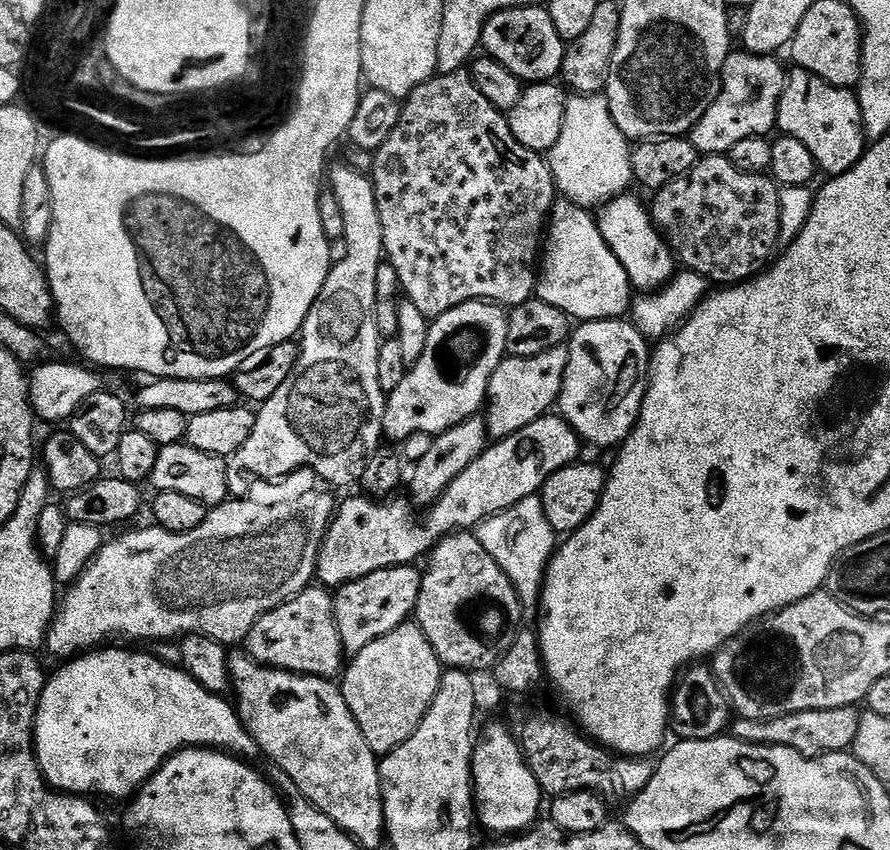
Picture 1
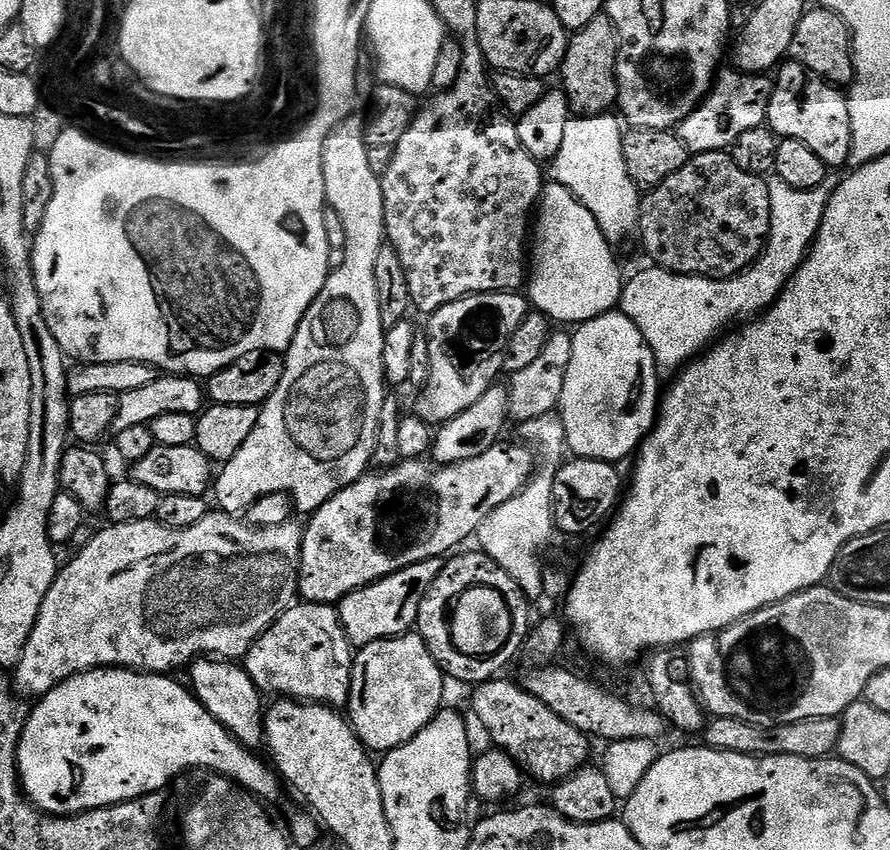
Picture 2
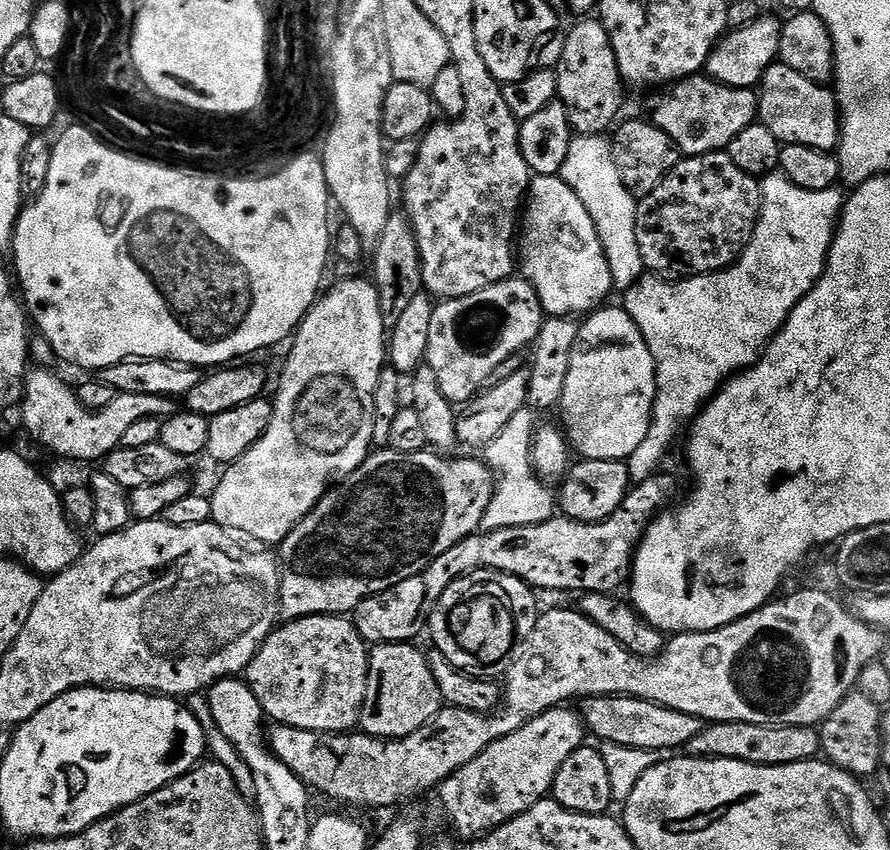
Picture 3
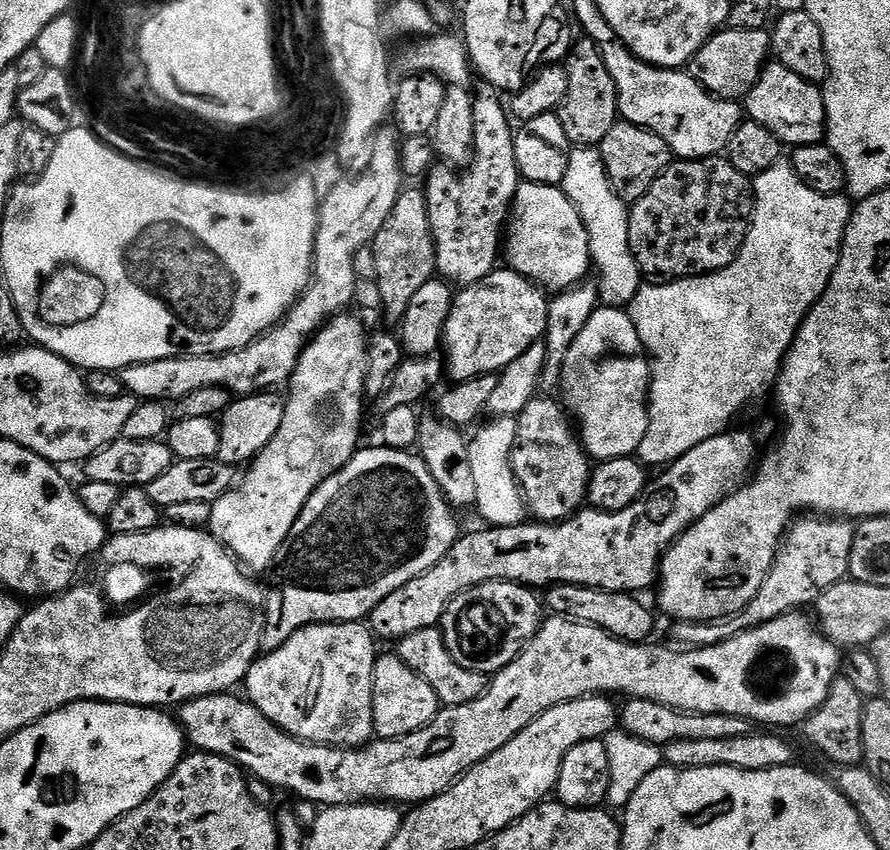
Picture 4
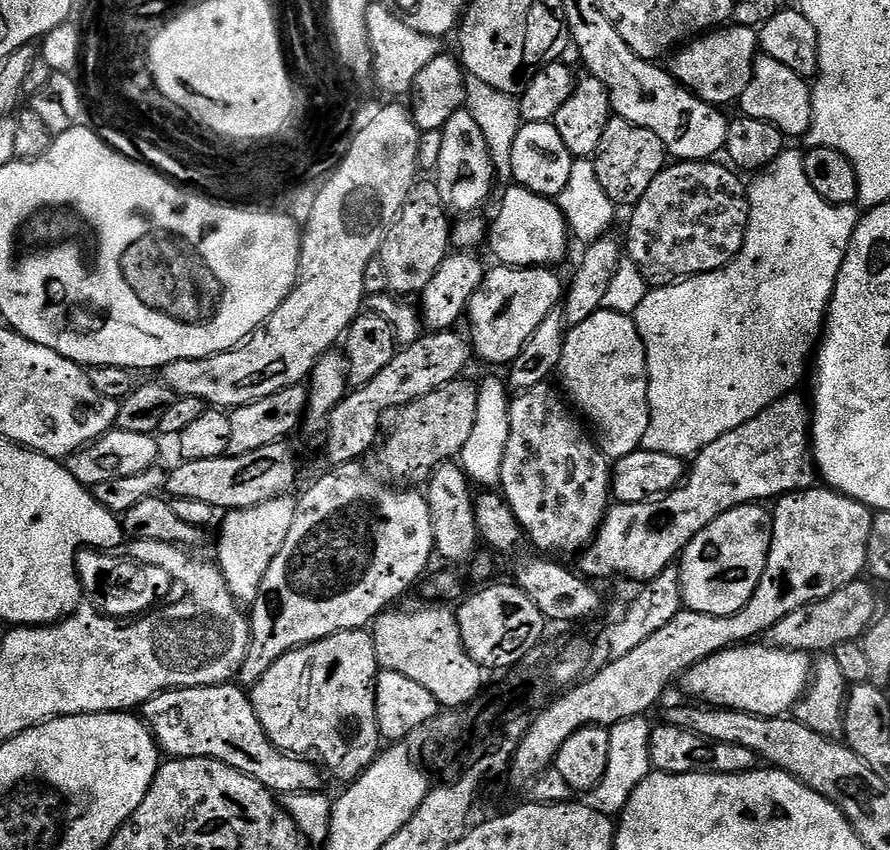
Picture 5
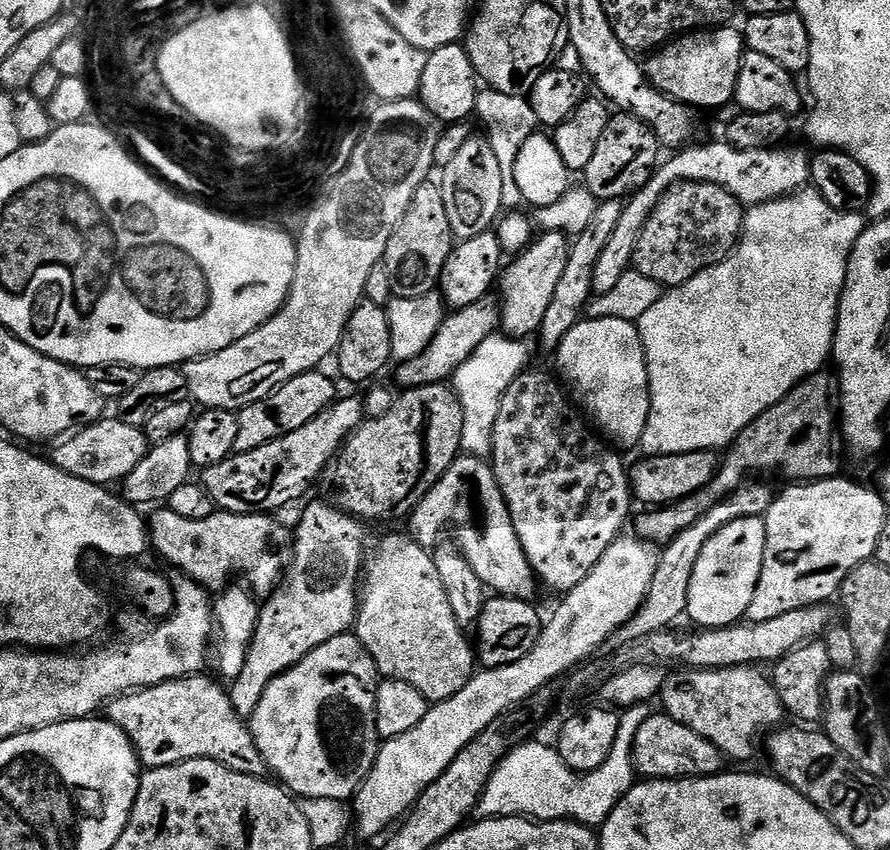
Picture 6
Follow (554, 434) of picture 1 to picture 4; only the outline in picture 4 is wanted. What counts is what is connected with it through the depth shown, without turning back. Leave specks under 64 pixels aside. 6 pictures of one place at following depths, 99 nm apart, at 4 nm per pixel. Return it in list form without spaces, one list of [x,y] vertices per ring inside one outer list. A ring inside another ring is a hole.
[[[385,446],[377,447],[361,447],[350,458],[350,462],[346,462],[346,466],[342,466],[342,470],[338,470],[333,476],[326,478],[326,482],[322,482],[322,486],[318,486],[318,490],[314,490],[314,494],[310,494],[302,514],[298,514],[298,522],[294,522],[286,542],[282,542],[282,546],[276,551],[272,567],[267,573],[267,576],[269,575],[268,584],[266,583],[264,594],[264,629],[260,639],[260,647],[264,652],[278,650],[278,646],[286,643],[295,632],[311,624],[351,624],[363,621],[372,613],[374,606],[378,606],[378,602],[382,602],[382,598],[394,594],[394,590],[402,590],[402,586],[406,586],[406,582],[418,578],[418,574],[426,574],[426,570],[430,570],[430,566],[437,564],[450,550],[450,546],[454,546],[454,542],[458,538],[457,513],[442,494],[438,482],[434,482],[434,474],[430,474],[426,462],[411,451],[400,451]]]

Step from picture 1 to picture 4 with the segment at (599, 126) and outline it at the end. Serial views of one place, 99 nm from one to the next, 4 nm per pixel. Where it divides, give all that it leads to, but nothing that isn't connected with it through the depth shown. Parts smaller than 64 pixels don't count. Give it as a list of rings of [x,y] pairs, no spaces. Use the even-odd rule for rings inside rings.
[[[576,146],[569,151],[566,178],[562,185],[586,226],[595,271],[600,271],[600,302],[606,308],[627,309],[642,286],[642,273],[630,250],[629,205],[610,186],[599,151],[592,146]]]

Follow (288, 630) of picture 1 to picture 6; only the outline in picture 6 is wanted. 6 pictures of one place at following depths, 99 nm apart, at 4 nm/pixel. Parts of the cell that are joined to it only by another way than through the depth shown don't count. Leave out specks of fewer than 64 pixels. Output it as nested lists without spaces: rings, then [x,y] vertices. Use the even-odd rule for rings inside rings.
[[[345,634],[330,638],[330,642],[322,642],[322,646],[310,650],[302,662],[276,676],[274,682],[266,686],[266,694],[262,694],[250,717],[254,746],[258,746],[258,754],[262,754],[265,769],[273,772],[271,775],[293,797],[304,800],[338,798],[348,802],[360,791],[382,743],[376,732],[377,683],[374,658],[370,658],[366,646],[362,646],[355,634]]]

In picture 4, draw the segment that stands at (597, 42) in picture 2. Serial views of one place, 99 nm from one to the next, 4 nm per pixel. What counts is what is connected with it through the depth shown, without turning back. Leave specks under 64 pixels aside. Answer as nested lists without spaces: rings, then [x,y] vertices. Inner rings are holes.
[[[591,43],[575,45],[574,51],[567,57],[566,67],[568,69],[568,89],[564,103],[558,109],[558,115],[562,122],[562,130],[566,130],[566,138],[572,146],[599,146],[602,138],[610,131],[610,126],[618,123],[616,110],[616,87],[610,78],[610,74],[604,65],[604,57]]]

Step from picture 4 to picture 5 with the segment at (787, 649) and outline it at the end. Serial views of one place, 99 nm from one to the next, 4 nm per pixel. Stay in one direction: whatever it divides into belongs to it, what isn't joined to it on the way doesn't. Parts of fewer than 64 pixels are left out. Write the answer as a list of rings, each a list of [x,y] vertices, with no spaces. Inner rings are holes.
[[[749,642],[735,648],[724,648],[718,654],[698,662],[682,677],[682,685],[692,696],[701,696],[705,705],[713,708],[733,708],[755,716],[783,716],[791,713],[800,697],[808,691],[812,679],[814,660],[807,652],[791,652],[785,648],[769,646],[764,642]],[[239,683],[203,684],[197,688],[172,688],[168,692],[159,692],[153,700],[147,700],[142,705],[142,719],[152,731],[152,737],[156,739],[156,745],[165,757],[181,760],[210,758],[226,762],[226,766],[234,766],[234,770],[262,782],[262,786],[266,786],[274,794],[321,791],[321,769],[311,759],[289,756],[270,742],[270,738],[262,730],[262,722],[258,722],[254,714],[251,695]]]

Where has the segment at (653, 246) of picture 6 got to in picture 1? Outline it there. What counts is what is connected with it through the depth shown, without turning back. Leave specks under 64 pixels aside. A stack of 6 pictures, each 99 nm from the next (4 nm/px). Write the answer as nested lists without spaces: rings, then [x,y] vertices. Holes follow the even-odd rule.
[[[704,154],[691,170],[682,174],[682,178],[674,178],[674,182],[656,191],[651,197],[652,204],[650,200],[650,215],[652,223],[667,240],[673,256],[687,271],[696,272],[716,286],[743,284],[765,271],[777,255],[780,244],[780,189],[781,185],[771,175],[746,174],[735,168],[727,155]]]

